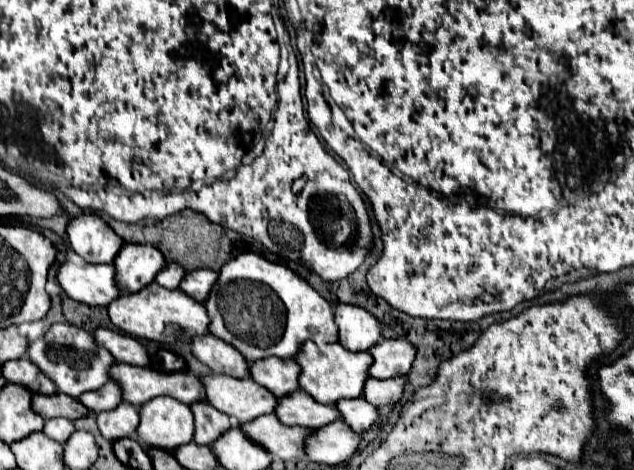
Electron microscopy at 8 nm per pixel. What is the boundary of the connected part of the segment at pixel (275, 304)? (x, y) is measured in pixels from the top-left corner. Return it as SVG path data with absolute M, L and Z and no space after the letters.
M243 252L231 258L219 270L219 278L213 270L187 272L179 290L197 302L207 300L209 332L231 344L241 354L249 352L243 354L247 362L269 356L293 358L303 340L313 340L315 344L337 342L337 328L329 302L291 268L269 262L255 252Z

